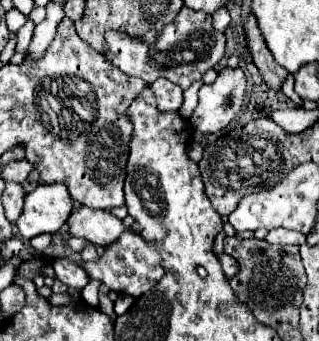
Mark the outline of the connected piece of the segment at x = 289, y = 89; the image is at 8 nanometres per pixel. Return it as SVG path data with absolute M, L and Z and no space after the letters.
M289 74L281 86L281 91L291 99L297 106L301 106L302 99L294 91L294 77Z

